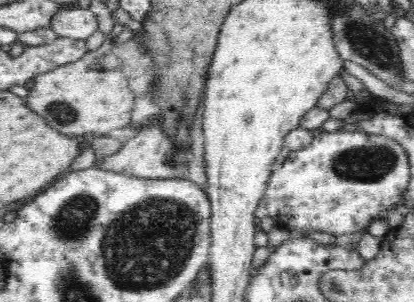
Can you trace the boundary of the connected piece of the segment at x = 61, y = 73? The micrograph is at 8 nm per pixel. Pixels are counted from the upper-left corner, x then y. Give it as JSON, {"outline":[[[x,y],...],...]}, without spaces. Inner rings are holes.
{"outline":[[[88,51],[77,61],[41,73],[28,86],[29,93],[24,103],[46,119],[49,125],[53,123],[53,129],[57,129],[59,133],[73,137],[79,135],[80,140],[87,133],[101,135],[111,129],[129,126],[135,94],[129,88],[121,68],[105,69],[105,55],[107,51],[101,51],[101,54]]]}

